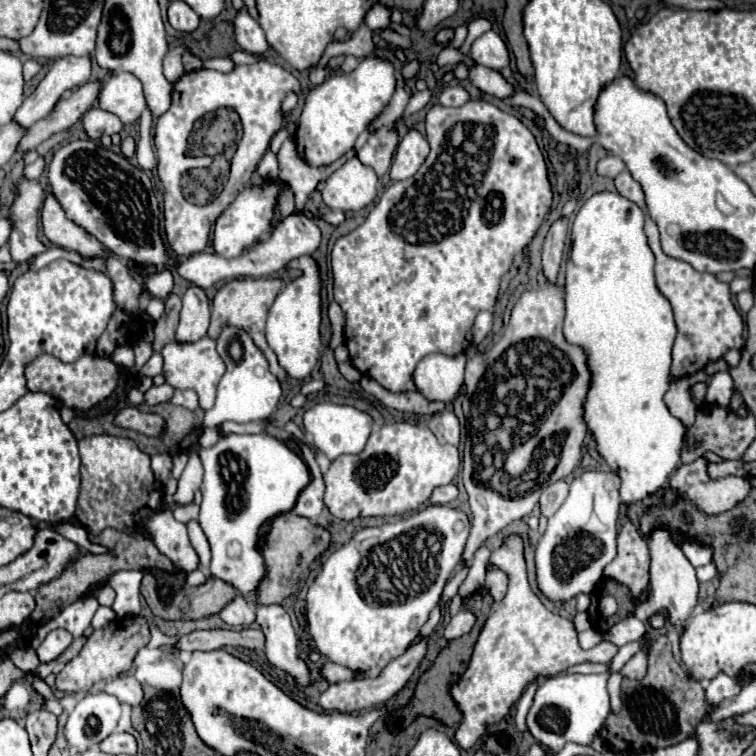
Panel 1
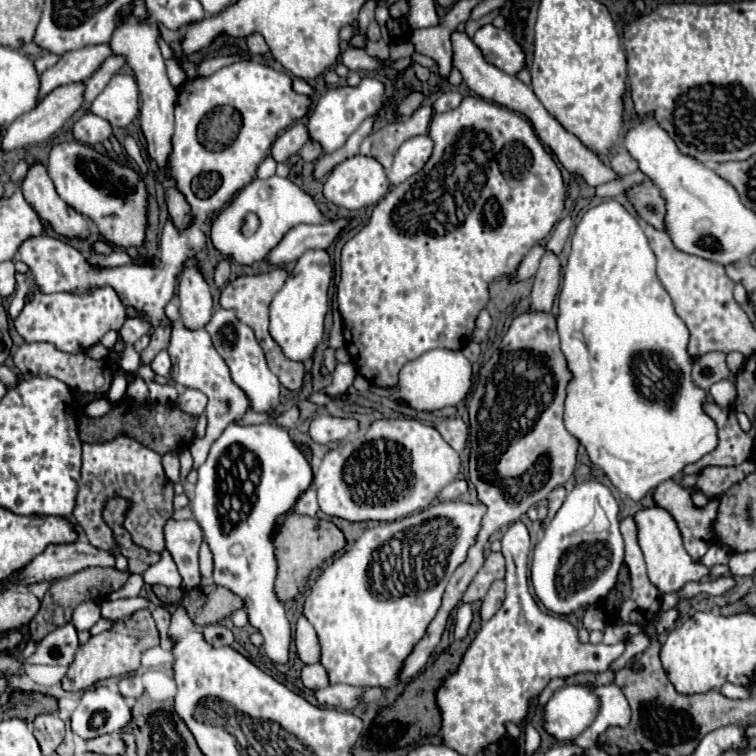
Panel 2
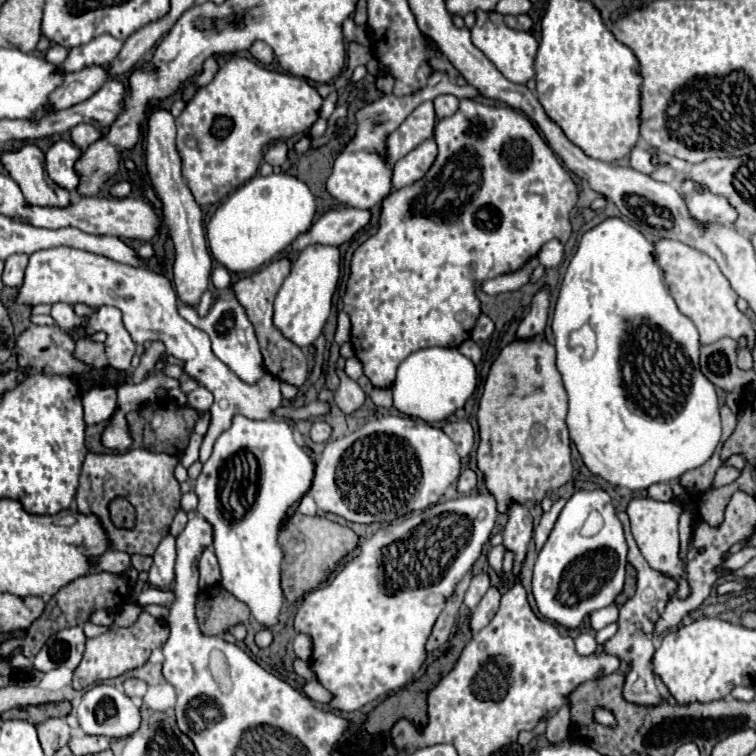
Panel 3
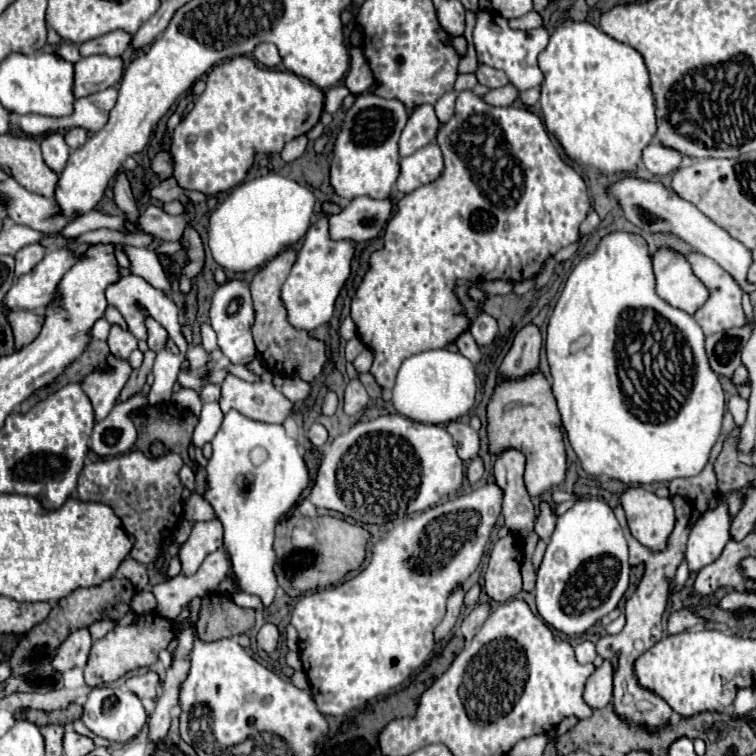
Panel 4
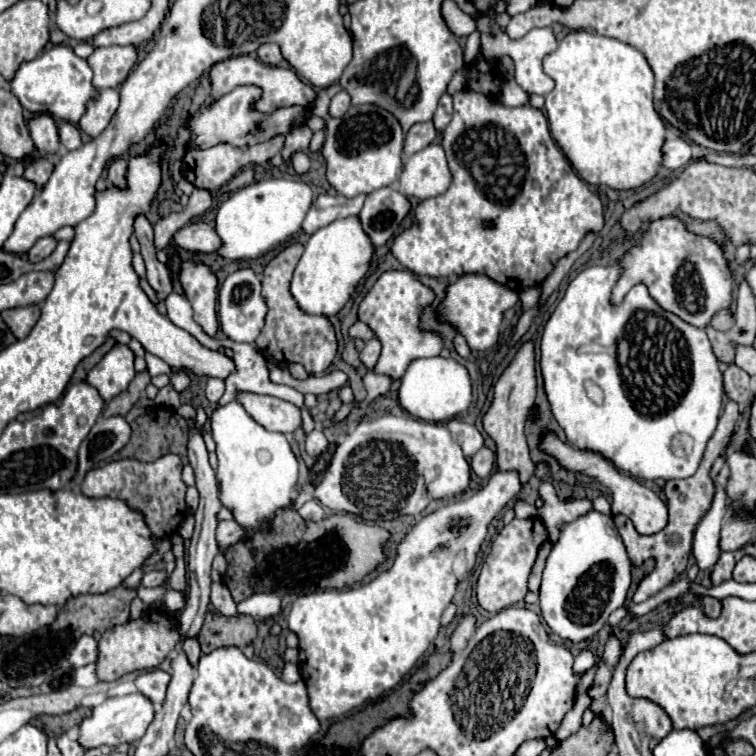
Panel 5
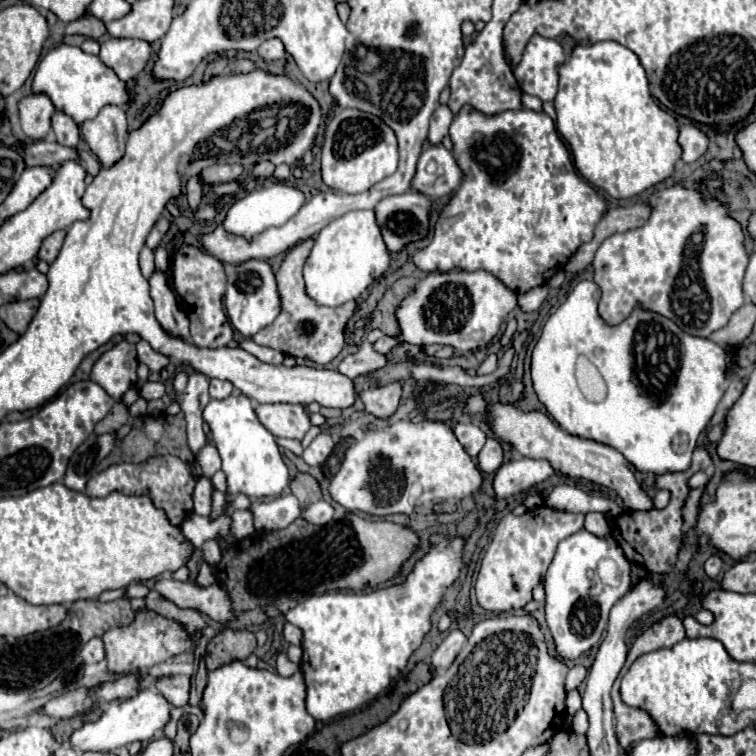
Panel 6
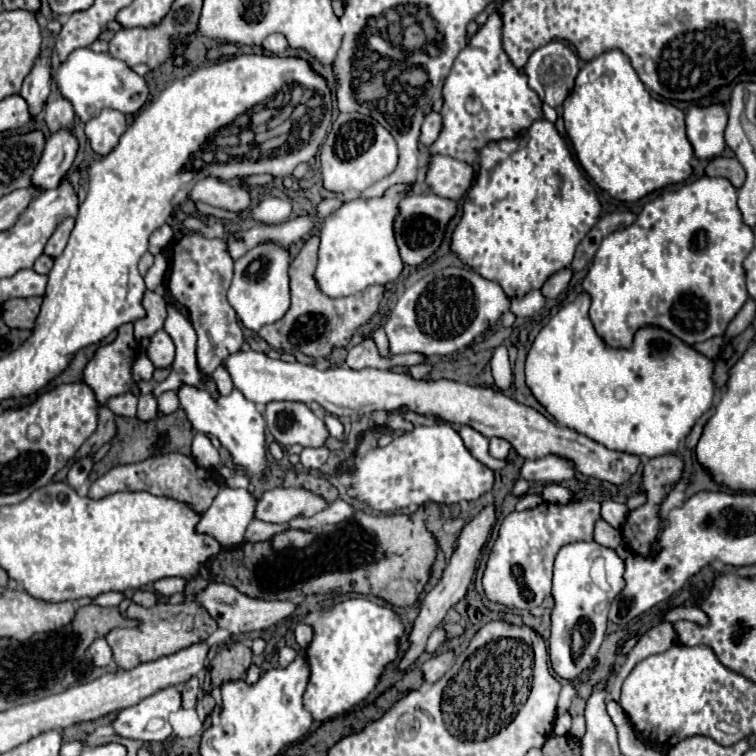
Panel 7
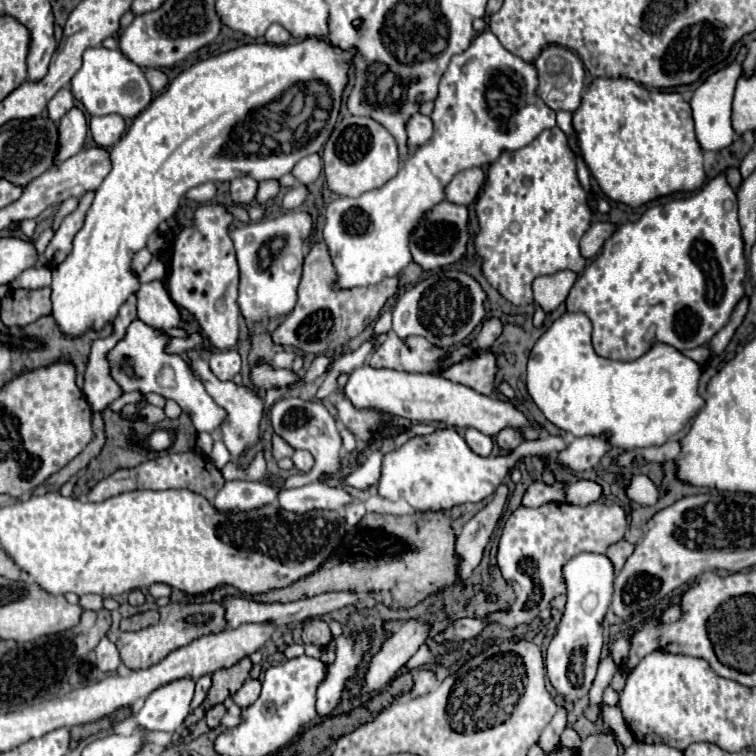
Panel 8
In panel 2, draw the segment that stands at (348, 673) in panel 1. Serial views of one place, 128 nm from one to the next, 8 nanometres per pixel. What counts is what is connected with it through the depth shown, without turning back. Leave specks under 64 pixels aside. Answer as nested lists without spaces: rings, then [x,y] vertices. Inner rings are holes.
[[[308,664],[308,666],[304,666],[302,668],[302,682],[310,690],[324,688],[328,684],[328,676],[326,676],[326,670],[322,668],[322,664]]]

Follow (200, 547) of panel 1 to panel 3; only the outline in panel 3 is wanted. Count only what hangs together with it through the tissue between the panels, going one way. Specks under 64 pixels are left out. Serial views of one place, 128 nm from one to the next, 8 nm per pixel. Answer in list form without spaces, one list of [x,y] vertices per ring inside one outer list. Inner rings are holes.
[[[206,548],[202,558],[199,559],[198,570],[200,572],[200,588],[220,584],[220,566],[214,554],[214,548]]]

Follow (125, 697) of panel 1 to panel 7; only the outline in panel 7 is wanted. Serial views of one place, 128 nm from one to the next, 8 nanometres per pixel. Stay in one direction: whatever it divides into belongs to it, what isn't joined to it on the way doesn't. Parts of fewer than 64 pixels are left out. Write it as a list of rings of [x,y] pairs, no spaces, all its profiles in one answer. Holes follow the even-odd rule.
[[[194,676],[186,684],[182,684],[182,706],[184,708],[194,708],[200,696],[200,680]]]

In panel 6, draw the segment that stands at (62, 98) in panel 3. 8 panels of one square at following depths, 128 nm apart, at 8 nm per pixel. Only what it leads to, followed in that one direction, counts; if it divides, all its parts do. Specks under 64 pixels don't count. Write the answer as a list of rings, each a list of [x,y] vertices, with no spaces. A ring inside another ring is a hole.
[[[108,38],[100,46],[100,60],[112,68],[120,80],[134,80],[152,56],[152,44],[138,38]]]

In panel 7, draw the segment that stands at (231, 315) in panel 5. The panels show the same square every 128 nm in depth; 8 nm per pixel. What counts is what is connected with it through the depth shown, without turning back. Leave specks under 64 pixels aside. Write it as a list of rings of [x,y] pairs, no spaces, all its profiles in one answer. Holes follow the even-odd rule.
[[[276,242],[256,244],[256,248],[248,250],[234,266],[232,286],[228,290],[228,302],[236,310],[242,324],[250,330],[260,330],[266,324],[274,324],[288,312],[290,292],[288,292],[288,268],[292,256],[286,246]]]

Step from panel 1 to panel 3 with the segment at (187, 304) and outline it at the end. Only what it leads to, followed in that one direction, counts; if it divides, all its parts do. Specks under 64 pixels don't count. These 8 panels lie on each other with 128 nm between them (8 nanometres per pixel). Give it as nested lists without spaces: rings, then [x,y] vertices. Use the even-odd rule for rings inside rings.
[[[152,108],[148,114],[148,136],[146,136],[146,166],[148,176],[158,192],[162,204],[164,204],[164,222],[168,224],[174,250],[176,250],[176,262],[174,262],[174,286],[176,294],[182,302],[196,306],[202,292],[208,286],[210,272],[212,272],[212,258],[208,254],[204,230],[202,230],[202,212],[196,204],[190,188],[186,186],[186,180],[180,174],[180,156],[176,152],[176,124],[170,112],[162,108]]]

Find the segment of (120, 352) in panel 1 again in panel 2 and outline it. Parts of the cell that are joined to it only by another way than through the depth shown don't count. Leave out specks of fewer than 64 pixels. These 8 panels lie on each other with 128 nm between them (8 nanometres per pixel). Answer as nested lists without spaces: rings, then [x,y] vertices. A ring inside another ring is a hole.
[[[126,348],[126,350],[124,350],[124,356],[122,356],[120,368],[122,368],[124,372],[134,374],[134,372],[138,370],[138,366],[140,366],[140,356],[134,352],[134,348]]]

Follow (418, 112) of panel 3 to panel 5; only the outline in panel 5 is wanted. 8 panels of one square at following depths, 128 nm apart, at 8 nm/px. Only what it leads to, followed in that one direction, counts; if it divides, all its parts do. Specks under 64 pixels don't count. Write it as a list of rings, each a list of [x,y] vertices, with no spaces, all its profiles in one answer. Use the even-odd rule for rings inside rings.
[[[424,122],[424,124],[414,124],[410,128],[410,132],[406,134],[406,140],[404,140],[404,156],[412,156],[416,154],[418,150],[422,150],[424,146],[432,144],[432,140],[436,138],[436,130],[432,126],[432,122]]]

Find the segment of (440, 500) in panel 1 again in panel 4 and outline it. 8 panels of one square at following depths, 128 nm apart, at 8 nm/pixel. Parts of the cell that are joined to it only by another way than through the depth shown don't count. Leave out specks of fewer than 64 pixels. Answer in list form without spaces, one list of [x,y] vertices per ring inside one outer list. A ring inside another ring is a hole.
[[[476,456],[476,458],[470,460],[470,466],[468,466],[468,480],[470,480],[470,484],[478,482],[482,478],[482,474],[484,474],[484,462],[482,462],[480,456]]]

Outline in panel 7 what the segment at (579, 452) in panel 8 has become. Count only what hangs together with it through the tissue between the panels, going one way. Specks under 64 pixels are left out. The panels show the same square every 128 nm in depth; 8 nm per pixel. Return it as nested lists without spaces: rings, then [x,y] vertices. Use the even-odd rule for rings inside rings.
[[[548,454],[538,460],[526,460],[520,472],[520,478],[528,482],[564,482],[574,478],[576,464],[572,460]]]

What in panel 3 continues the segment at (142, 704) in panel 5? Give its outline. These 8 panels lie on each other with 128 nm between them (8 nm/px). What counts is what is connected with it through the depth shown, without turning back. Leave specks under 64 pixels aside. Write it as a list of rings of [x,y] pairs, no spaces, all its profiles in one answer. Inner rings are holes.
[[[96,684],[86,690],[80,706],[78,706],[78,722],[86,734],[98,734],[108,738],[126,738],[140,728],[140,708],[134,706],[130,696],[124,690],[108,684]]]

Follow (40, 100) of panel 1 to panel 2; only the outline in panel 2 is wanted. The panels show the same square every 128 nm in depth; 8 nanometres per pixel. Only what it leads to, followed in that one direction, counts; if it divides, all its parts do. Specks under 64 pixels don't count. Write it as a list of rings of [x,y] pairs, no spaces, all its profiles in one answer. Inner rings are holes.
[[[94,44],[88,48],[80,48],[80,50],[62,54],[58,64],[48,68],[40,76],[40,98],[44,98],[50,90],[54,90],[62,84],[84,82],[102,66],[102,62],[108,56],[112,56],[110,44]]]

